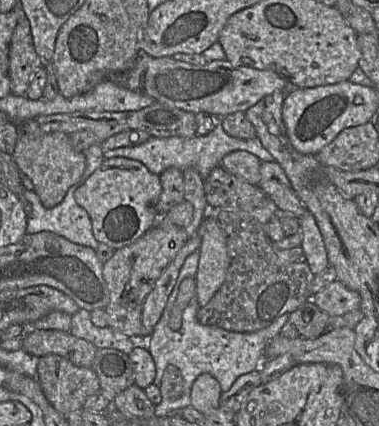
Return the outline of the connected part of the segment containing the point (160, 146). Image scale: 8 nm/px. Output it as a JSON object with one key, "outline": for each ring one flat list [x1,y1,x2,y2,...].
{"outline":[[217,121,213,131,205,136,193,137,150,137,144,143,133,147,120,147,104,151,104,158,125,157,143,163,153,174,161,175,169,168,185,171,193,168,205,179,210,172,221,165,223,158,234,151,247,151,263,162,273,162,273,156,263,147,260,139,239,139,228,135,221,122]]}

